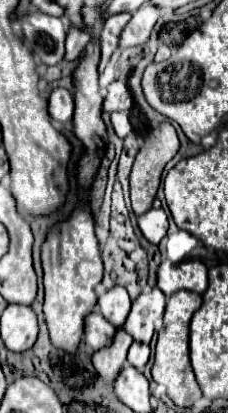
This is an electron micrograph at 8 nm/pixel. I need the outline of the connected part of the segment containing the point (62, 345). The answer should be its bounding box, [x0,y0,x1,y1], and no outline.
[41,207,103,355]

